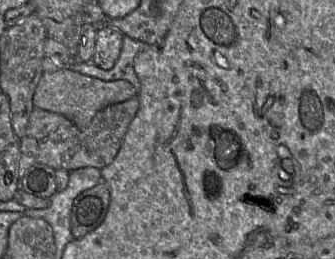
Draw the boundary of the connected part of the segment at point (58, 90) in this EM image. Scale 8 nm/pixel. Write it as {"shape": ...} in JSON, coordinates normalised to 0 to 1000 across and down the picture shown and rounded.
{"shape":[[[209,259],[164,278],[131,278],[99,371],[107,417],[182,440],[209,459],[233,494],[257,494],[281,448],[313,413],[361,398],[406,371],[406,344],[376,309],[307,313],[248,290]]]}

